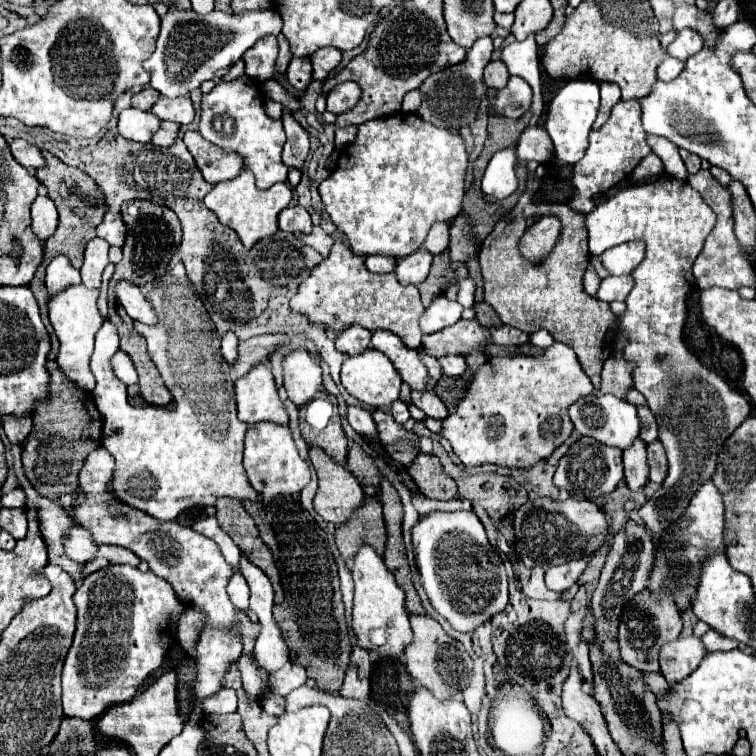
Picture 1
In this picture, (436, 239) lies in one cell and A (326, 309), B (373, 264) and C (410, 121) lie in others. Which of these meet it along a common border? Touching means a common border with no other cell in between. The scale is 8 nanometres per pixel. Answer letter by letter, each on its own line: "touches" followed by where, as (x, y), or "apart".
A: touches (428, 251)
B: apart
C: touches (431, 227)

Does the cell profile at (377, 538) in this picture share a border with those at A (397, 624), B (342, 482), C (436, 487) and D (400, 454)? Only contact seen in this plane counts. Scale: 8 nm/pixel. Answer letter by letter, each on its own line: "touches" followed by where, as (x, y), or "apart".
A: touches (366, 544)
B: touches (353, 515)
C: apart
D: apart

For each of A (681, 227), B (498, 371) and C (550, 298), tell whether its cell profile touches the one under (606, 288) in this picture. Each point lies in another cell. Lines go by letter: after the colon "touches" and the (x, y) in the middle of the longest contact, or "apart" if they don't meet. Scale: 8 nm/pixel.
A: touches (631, 289)
B: apart
C: touches (604, 301)

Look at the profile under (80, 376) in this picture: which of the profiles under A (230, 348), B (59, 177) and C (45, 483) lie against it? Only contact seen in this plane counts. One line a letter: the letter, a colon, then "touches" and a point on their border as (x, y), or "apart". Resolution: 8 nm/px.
A: apart
B: touches (48, 311)
C: touches (69, 379)

